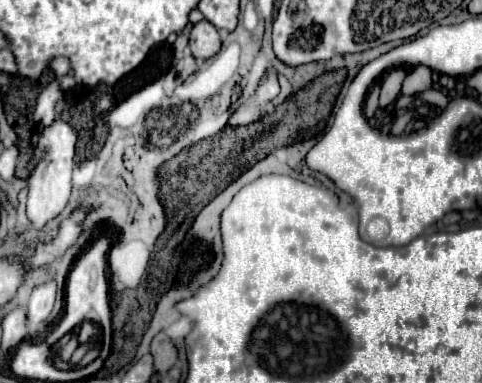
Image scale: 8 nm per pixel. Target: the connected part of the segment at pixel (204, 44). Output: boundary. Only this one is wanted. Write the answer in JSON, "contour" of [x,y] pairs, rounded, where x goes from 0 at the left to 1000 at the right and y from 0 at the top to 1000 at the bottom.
{"contour":[[[429,50],[405,60],[396,76],[396,91],[392,91],[392,123],[396,123],[396,138],[413,159],[442,149],[459,123],[454,81],[446,76],[446,65],[438,65]]]}

